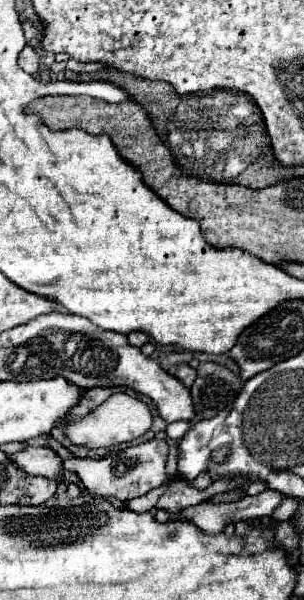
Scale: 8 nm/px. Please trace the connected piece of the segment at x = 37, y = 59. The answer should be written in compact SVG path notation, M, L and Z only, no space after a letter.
M25 46L21 56L19 56L19 66L29 72L29 74L35 74L39 68L41 68L41 56L37 54L37 50L33 50L31 46Z

